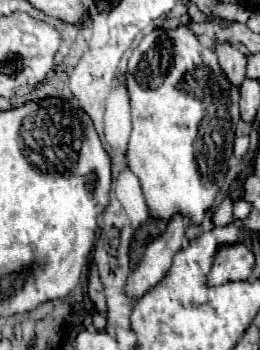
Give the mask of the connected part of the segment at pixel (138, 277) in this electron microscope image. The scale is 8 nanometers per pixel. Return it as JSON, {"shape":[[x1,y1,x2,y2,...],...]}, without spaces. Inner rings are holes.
{"shape":[[176,213,166,221,164,233,146,247,142,261,128,275,124,285,124,293,132,301,140,299,152,285,160,283,162,277,168,273,172,257,184,245,184,229,186,229,186,219,180,213]]}

